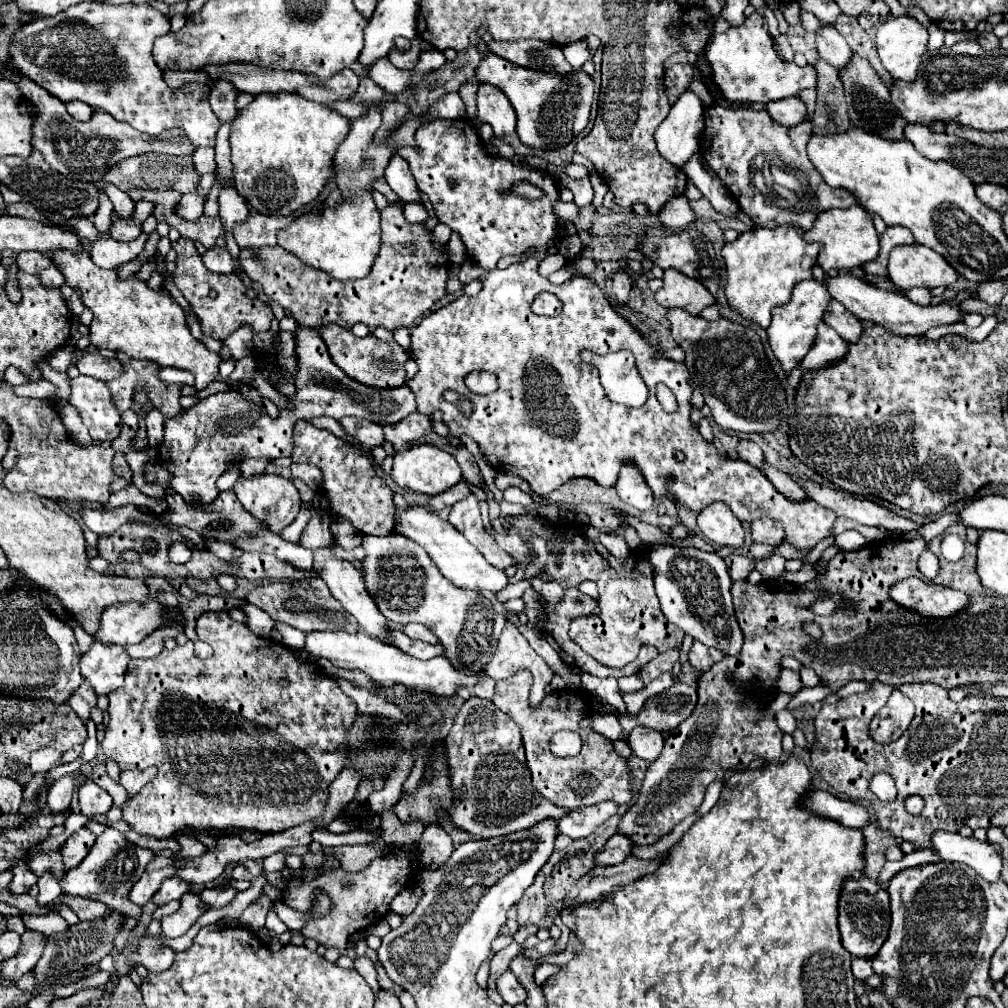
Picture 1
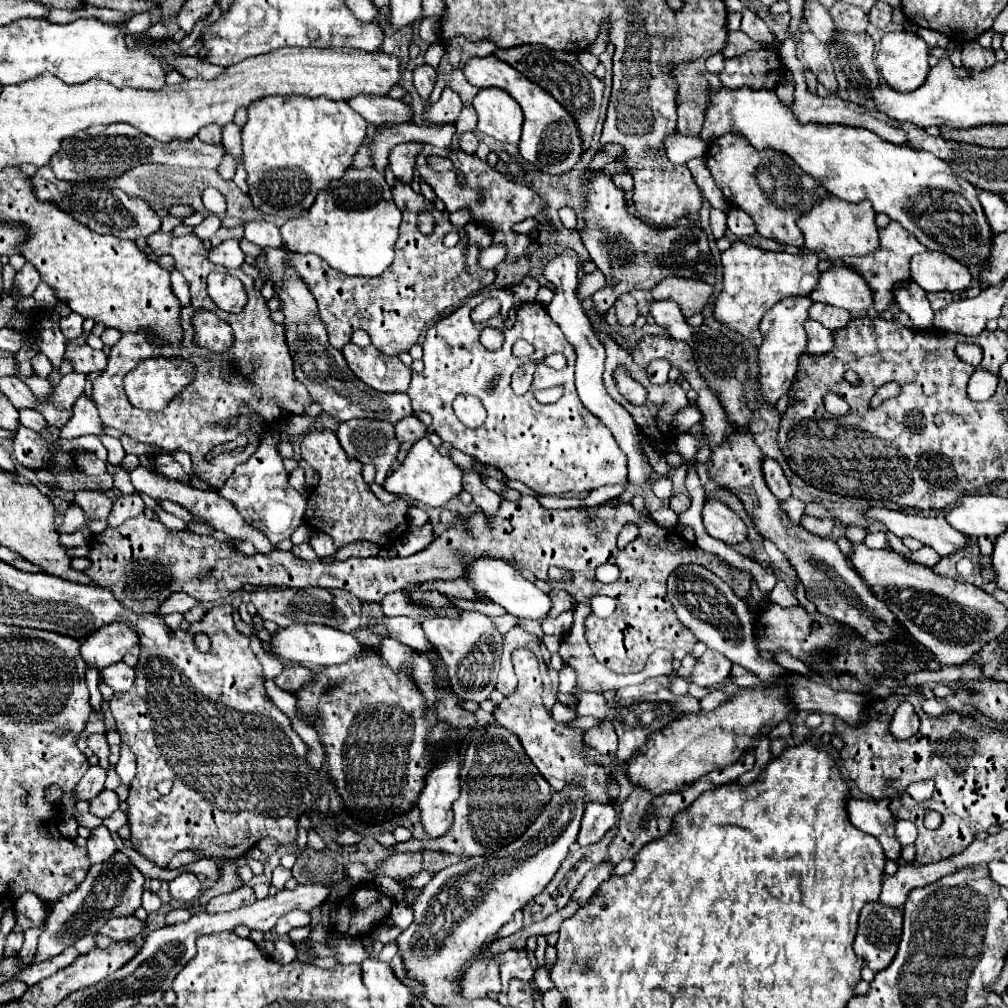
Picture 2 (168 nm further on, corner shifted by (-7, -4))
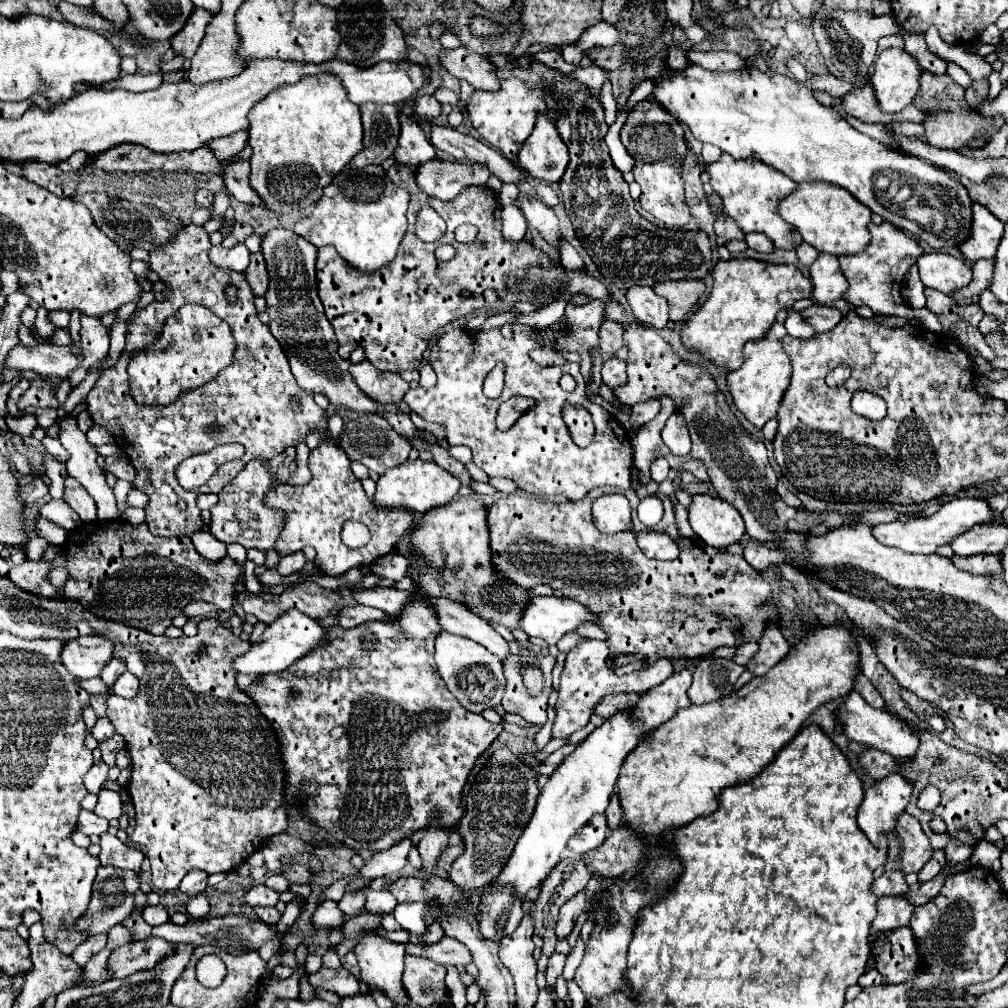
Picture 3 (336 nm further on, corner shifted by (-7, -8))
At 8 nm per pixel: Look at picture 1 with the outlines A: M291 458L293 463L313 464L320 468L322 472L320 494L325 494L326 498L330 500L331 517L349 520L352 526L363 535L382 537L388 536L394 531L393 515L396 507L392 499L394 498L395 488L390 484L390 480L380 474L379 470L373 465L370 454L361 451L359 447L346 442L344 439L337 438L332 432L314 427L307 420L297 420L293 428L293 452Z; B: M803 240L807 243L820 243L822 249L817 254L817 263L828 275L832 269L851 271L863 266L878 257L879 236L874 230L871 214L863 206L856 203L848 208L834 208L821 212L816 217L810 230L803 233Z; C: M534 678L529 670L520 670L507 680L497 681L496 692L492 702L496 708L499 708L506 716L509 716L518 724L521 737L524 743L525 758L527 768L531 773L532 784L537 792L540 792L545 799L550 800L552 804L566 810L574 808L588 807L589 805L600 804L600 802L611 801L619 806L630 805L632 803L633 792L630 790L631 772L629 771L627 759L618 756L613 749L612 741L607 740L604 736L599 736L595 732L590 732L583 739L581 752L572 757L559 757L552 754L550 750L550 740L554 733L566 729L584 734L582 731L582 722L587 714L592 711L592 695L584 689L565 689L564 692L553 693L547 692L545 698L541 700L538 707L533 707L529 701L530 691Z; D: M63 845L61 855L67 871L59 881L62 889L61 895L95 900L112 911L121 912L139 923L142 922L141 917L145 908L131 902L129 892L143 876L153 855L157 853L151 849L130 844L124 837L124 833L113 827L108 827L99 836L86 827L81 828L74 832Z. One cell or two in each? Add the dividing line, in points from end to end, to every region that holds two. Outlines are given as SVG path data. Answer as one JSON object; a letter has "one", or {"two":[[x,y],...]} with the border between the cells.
{"A":"one","B":"one","C":"one","D":{"two":[[97,836],[85,858],[67,870]]}}

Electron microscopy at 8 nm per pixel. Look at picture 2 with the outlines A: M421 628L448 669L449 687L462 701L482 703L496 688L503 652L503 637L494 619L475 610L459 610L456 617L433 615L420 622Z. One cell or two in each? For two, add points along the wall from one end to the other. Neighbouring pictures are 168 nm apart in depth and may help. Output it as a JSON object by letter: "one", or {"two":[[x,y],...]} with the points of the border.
{"A":"one"}

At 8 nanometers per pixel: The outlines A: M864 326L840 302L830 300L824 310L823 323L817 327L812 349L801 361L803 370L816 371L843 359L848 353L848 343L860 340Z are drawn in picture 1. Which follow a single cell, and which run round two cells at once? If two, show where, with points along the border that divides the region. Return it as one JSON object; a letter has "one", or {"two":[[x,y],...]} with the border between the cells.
{"A":{"two":[[823,323],[831,327],[847,343]]}}

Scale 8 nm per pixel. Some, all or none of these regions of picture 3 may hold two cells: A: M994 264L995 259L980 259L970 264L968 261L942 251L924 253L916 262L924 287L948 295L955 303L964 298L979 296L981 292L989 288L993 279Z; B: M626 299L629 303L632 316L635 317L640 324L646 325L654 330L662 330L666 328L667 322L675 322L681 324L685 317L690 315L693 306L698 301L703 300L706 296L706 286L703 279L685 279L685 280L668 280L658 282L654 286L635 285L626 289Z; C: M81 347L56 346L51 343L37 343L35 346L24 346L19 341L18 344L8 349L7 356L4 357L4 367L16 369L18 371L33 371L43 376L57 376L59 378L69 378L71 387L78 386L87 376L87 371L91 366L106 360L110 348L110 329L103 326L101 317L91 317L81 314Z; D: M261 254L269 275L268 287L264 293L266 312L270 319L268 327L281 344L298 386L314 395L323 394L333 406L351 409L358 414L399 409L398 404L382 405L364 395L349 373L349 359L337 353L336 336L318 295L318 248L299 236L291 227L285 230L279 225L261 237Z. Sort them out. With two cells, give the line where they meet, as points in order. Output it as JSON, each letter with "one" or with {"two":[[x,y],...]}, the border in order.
{"A":{"two":[[971,264],[970,280],[962,287],[954,289],[948,295]]},"B":{"two":[[652,287],[666,302],[669,320]]},"C":{"two":[[80,348],[81,358],[78,365],[68,376]]},"D":"one"}

